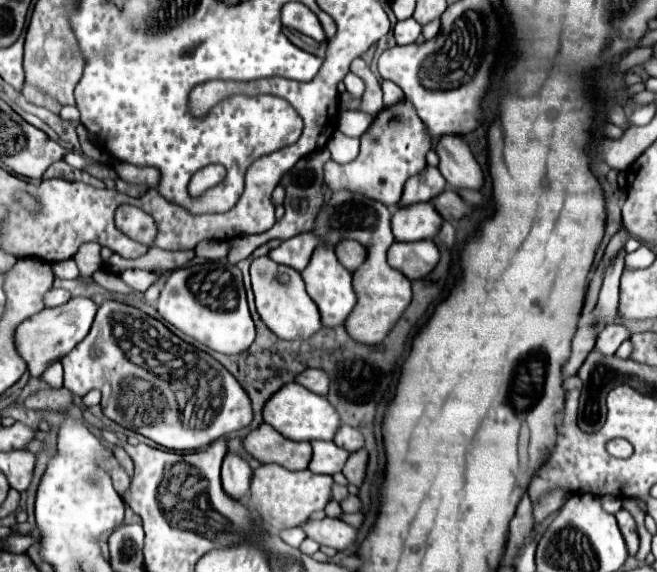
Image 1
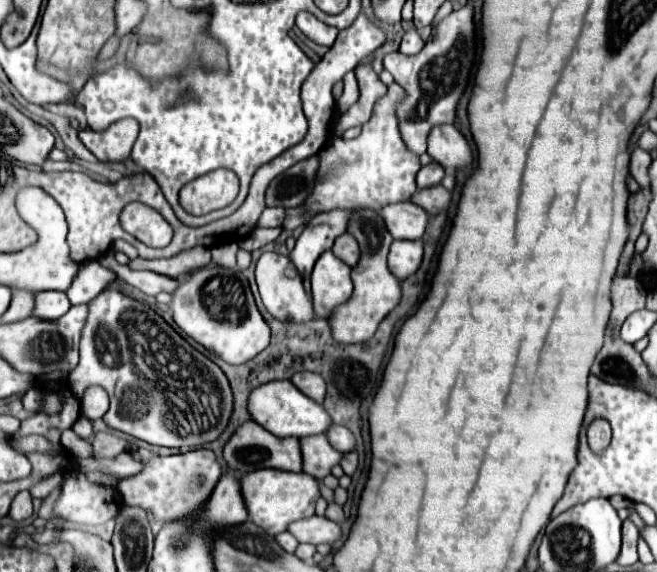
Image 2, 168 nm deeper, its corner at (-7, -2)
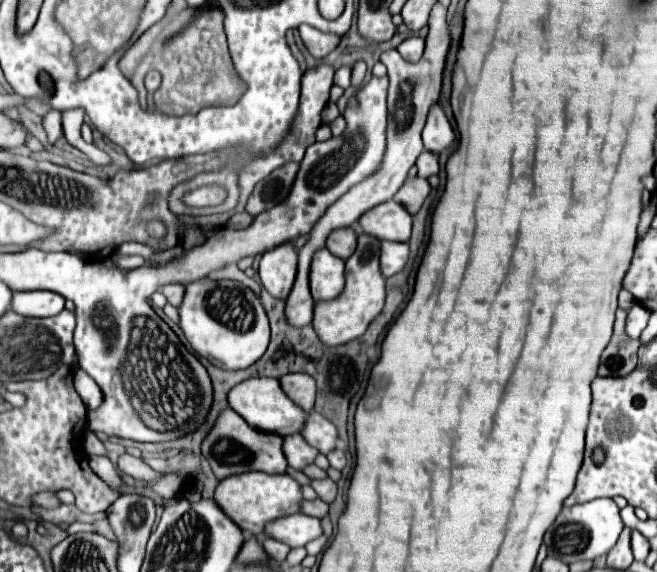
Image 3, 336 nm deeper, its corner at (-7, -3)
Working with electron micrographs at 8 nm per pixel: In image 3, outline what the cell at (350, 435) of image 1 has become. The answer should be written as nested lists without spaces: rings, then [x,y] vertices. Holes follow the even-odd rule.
[[[311,412],[307,422],[305,422],[305,428],[303,428],[303,438],[315,446],[321,454],[327,454],[335,448],[335,442],[339,438],[337,434],[337,428],[331,420],[327,420],[325,416],[317,414],[317,412]]]

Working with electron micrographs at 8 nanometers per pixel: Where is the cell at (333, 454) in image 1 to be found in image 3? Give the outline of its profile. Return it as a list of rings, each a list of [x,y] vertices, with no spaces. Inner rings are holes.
[[[301,434],[287,436],[283,444],[283,452],[287,456],[289,466],[295,470],[303,470],[305,466],[313,464],[315,458],[319,456],[319,450],[311,448],[311,444],[307,444],[307,440],[303,440]]]

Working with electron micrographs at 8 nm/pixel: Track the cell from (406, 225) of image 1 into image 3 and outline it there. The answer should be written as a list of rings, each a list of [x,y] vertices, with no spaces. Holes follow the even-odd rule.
[[[393,200],[371,208],[359,220],[363,232],[373,234],[379,240],[393,240],[393,242],[407,242],[411,236],[411,224],[413,216]]]

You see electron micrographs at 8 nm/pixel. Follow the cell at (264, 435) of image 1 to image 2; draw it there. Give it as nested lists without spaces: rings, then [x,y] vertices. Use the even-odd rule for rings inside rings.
[[[247,421],[241,427],[235,429],[235,433],[229,437],[229,441],[223,447],[223,461],[227,467],[239,471],[239,473],[249,473],[255,469],[281,469],[281,471],[301,471],[303,459],[299,451],[299,441],[295,437],[285,437],[279,439],[255,421]]]

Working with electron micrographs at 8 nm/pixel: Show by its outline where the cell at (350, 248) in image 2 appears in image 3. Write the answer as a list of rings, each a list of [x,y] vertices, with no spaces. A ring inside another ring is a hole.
[[[351,228],[333,230],[331,236],[327,238],[325,248],[327,248],[331,254],[339,256],[341,260],[347,260],[347,258],[355,252],[355,248],[357,248],[357,236],[355,236],[355,232],[353,232]]]

